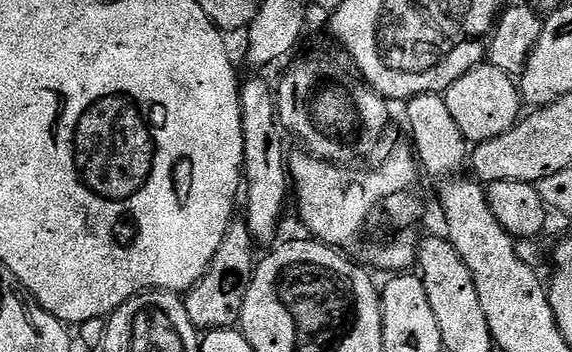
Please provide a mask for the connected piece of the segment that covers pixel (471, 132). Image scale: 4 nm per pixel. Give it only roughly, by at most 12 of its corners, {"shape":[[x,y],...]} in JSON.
{"shape":[[488,62],[444,95],[474,146],[512,130],[524,112],[515,77]]}

